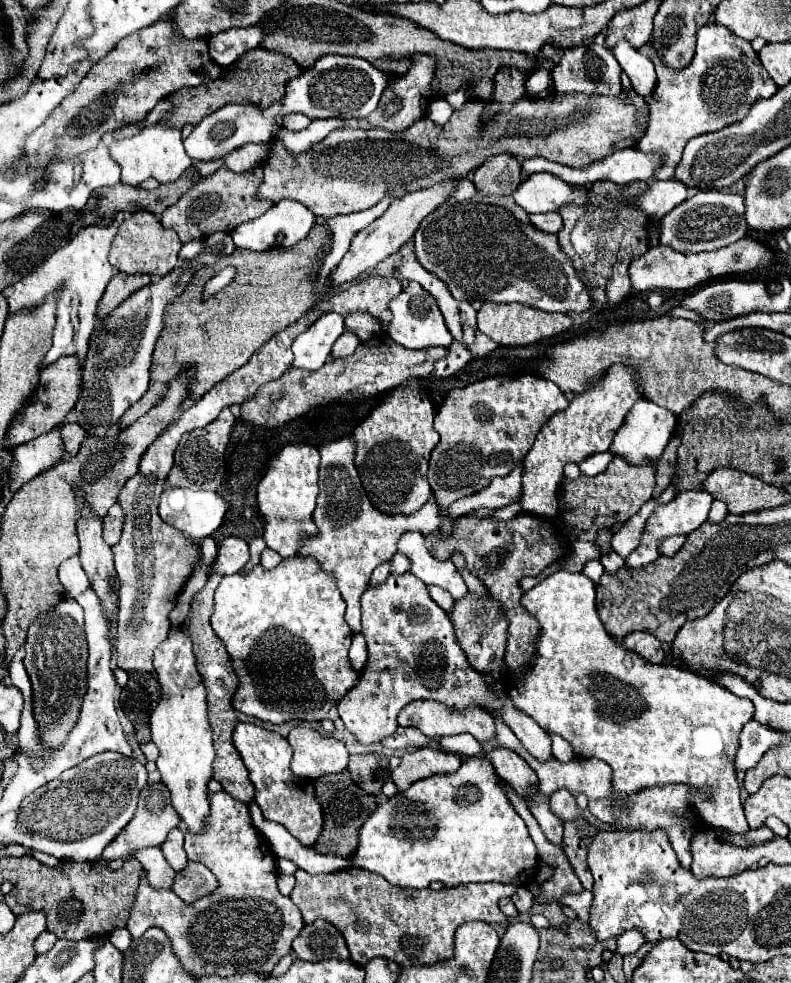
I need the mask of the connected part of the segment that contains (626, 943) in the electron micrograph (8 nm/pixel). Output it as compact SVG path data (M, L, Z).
M629 929L623 935L619 935L617 953L621 953L621 955L635 953L635 951L639 951L643 947L643 943L645 943L645 937L643 937L641 929Z

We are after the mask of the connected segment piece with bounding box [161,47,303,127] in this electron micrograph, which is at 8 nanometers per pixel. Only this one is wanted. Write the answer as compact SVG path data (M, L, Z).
M253 49L245 55L241 55L233 67L231 67L231 75L227 69L227 77L223 77L221 81L207 81L201 87L185 87L179 89L177 93L173 93L169 99L173 103L173 111L161 119L161 123L169 123L169 125L177 125L183 127L185 123L197 125L203 117L211 115L213 111L221 109L221 105L227 103L253 103L261 109L269 107L273 101L279 101L285 97L285 85L287 81L299 77L303 73L303 69L289 59L289 55L283 53L275 53L269 49Z

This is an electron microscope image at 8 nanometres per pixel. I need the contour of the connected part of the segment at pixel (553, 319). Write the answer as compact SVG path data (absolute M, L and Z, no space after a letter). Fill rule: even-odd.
M483 303L477 313L477 325L479 325L479 331L485 333L495 343L503 347L521 347L521 345L531 345L541 339L559 335L567 331L573 325L573 321L569 315L547 313L547 311L521 305L521 303Z

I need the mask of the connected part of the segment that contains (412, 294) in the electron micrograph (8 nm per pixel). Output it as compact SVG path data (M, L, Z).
M415 281L409 283L401 291L401 295L397 295L389 303L389 309L391 309L393 317L387 323L385 331L395 343L399 343L407 349L425 349L425 347L433 347L433 345L449 347L453 343L453 335L449 333L449 329L445 325L445 319L443 319L439 307L437 307L437 301L419 283L415 283Z

